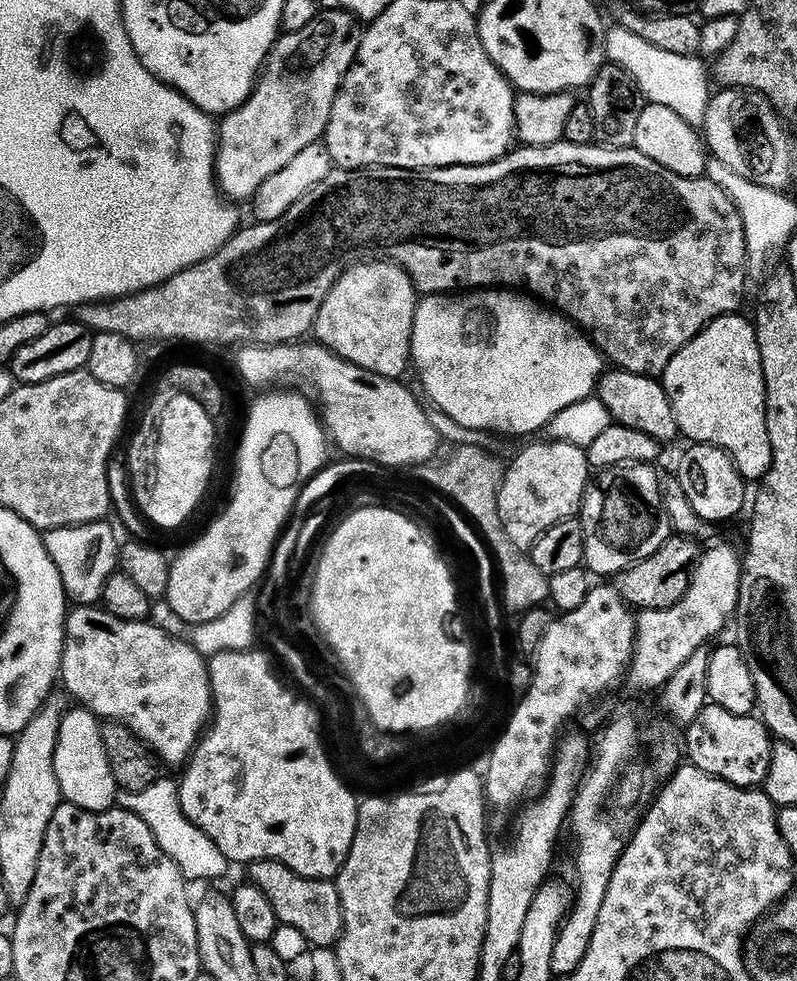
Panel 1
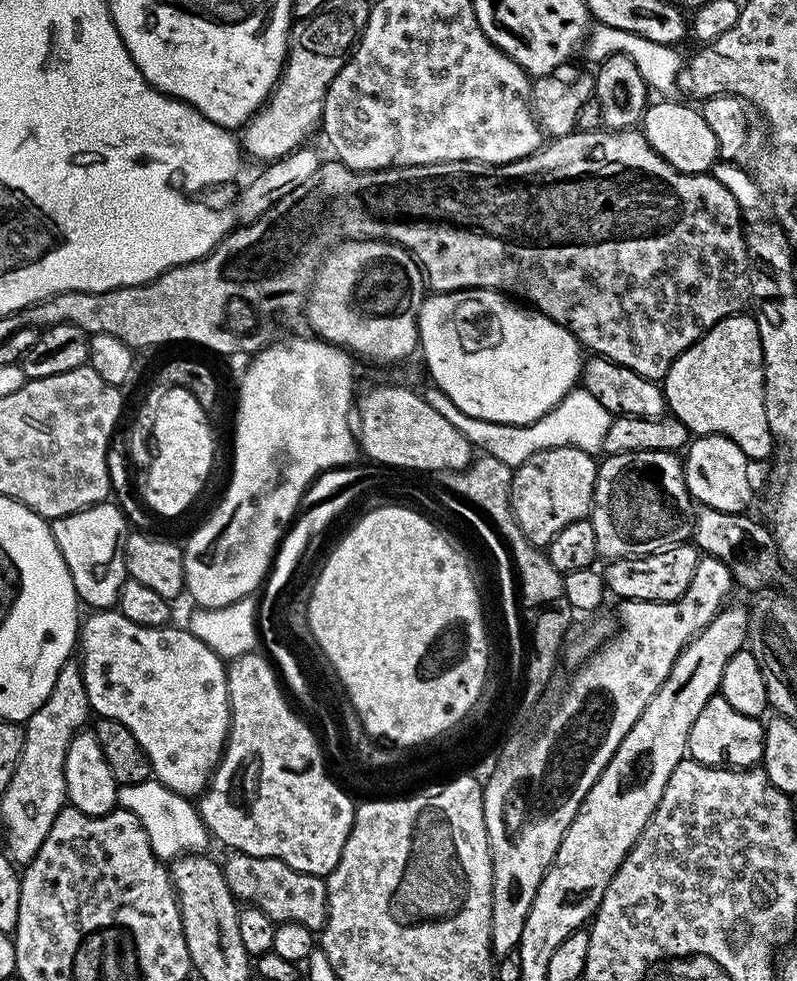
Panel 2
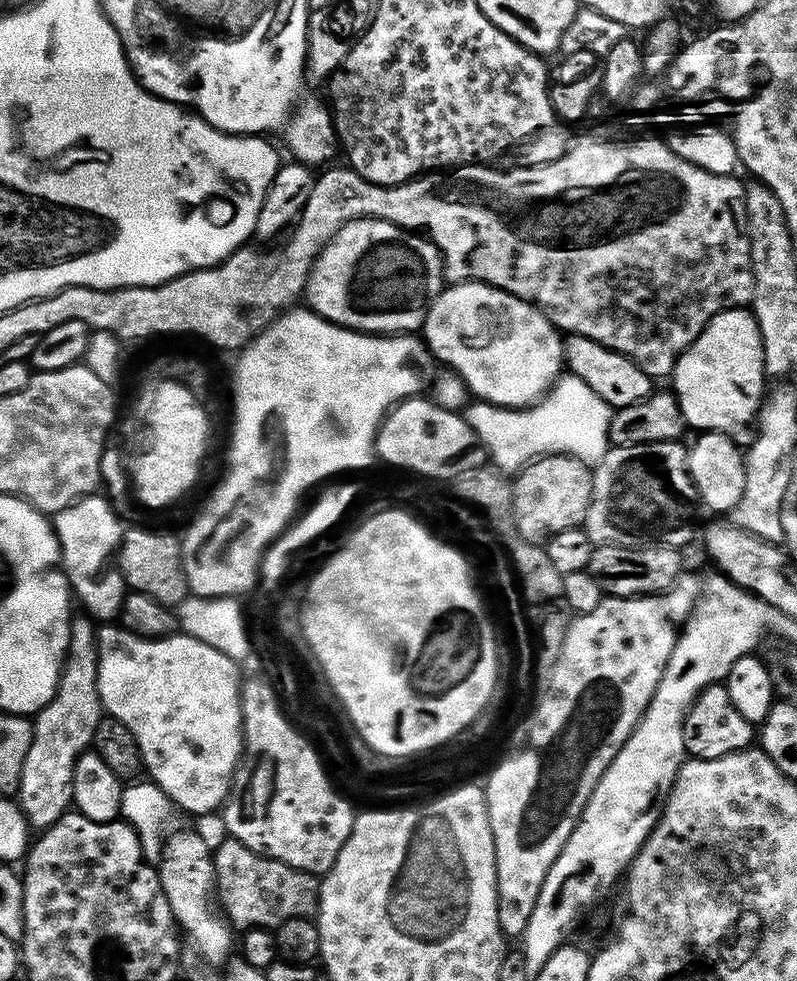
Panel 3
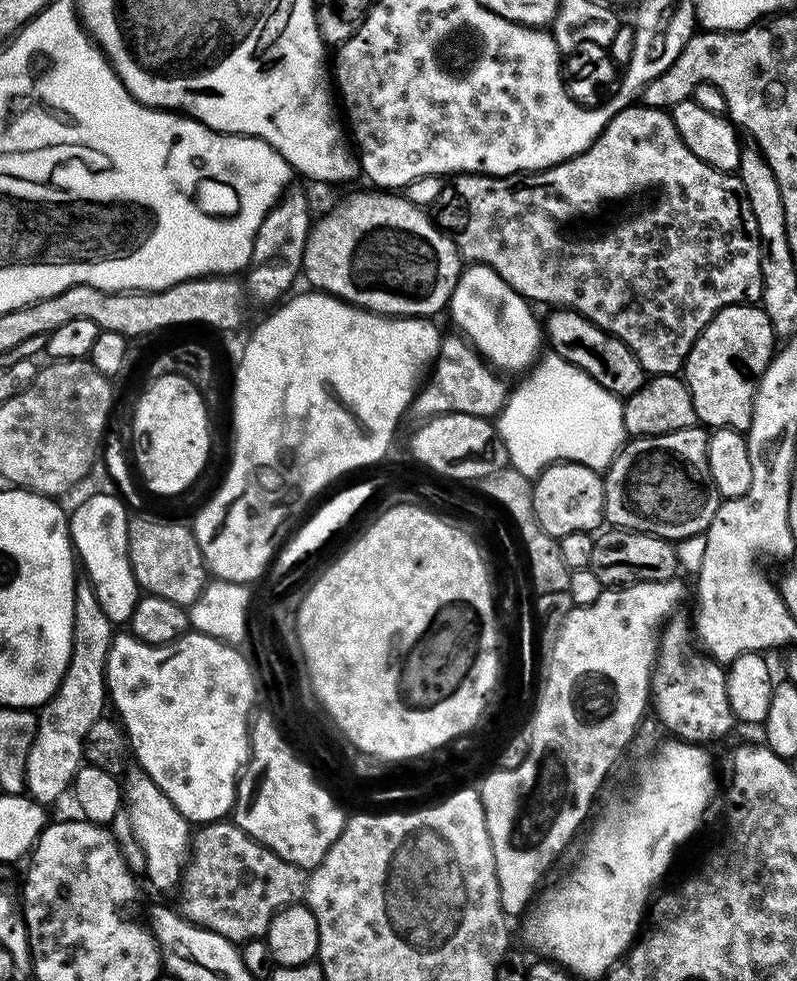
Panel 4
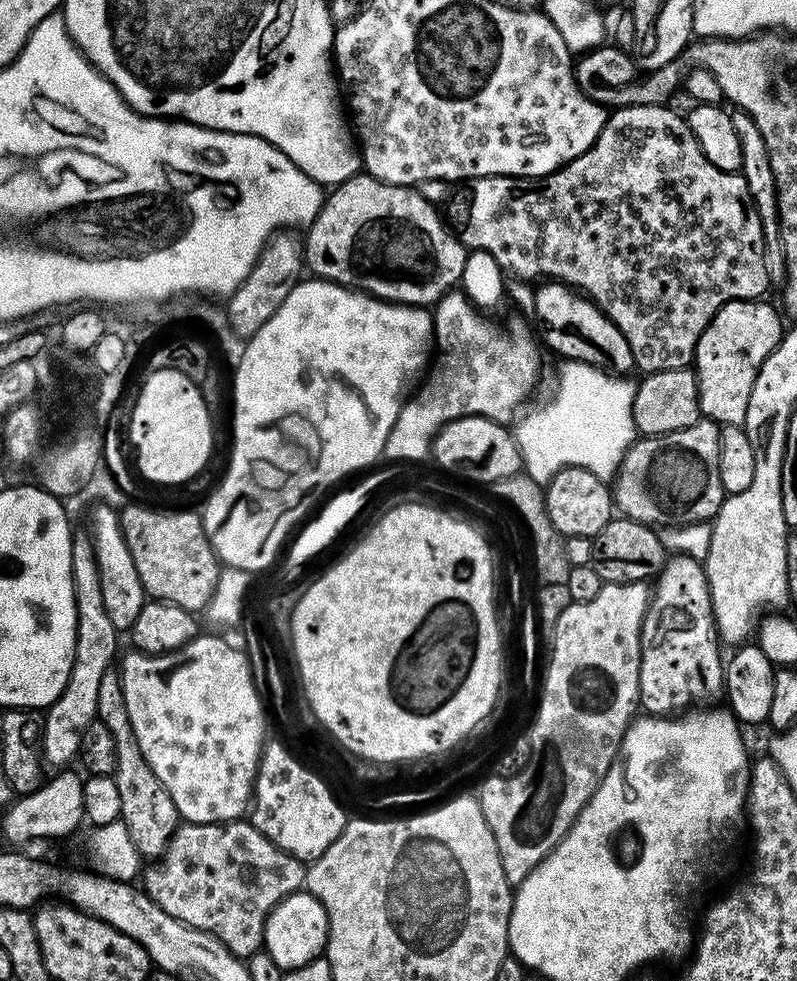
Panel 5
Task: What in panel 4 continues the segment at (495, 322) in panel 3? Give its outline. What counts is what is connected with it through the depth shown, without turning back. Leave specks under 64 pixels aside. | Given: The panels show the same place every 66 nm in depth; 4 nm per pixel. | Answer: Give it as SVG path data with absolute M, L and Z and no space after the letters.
M469 263L461 271L446 309L461 332L457 333L493 369L505 368L508 372L520 373L533 367L541 351L542 324L536 321L532 311L533 305L519 296L490 266L474 263Z

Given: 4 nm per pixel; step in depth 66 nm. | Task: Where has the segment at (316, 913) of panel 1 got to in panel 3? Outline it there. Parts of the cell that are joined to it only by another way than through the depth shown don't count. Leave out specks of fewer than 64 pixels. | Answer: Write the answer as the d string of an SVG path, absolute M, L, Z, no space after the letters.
M224 838L220 845L215 845L212 866L216 872L214 896L219 911L233 929L276 930L287 920L315 917L316 901L320 898L320 881L315 872L298 870L286 862L261 856L231 838Z

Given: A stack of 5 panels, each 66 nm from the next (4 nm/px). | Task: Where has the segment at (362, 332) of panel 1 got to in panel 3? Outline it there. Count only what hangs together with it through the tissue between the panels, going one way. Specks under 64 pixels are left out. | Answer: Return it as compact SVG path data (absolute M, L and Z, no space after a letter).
M365 218L362 220L351 220L343 224L330 238L330 242L324 246L324 249L318 253L308 275L308 284L304 288L304 296L306 297L307 307L311 311L318 313L323 320L330 320L334 324L341 324L343 328L350 328L354 332L363 332L378 336L416 334L423 329L424 316L428 313L428 306L432 303L434 294L441 291L444 283L444 259L440 256L440 251L433 246L432 241L427 236L418 232L410 232L407 228L398 226L389 220Z

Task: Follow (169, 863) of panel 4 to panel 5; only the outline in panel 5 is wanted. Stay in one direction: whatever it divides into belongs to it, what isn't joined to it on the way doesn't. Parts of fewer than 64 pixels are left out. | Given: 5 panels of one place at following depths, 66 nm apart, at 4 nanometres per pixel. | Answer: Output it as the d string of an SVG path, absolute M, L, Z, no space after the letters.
M110 670L102 678L102 687L98 690L96 714L99 723L104 724L114 738L116 751L114 779L122 802L120 820L126 826L130 834L130 842L134 842L141 857L159 858L168 849L168 843L172 841L172 835L176 833L182 817L176 811L170 794L166 794L162 782L158 782L158 774L150 770L150 762L146 762L146 758L142 758L142 750L138 750L138 738L134 738L134 730L130 726L130 714L126 714L126 702L122 698L119 671Z

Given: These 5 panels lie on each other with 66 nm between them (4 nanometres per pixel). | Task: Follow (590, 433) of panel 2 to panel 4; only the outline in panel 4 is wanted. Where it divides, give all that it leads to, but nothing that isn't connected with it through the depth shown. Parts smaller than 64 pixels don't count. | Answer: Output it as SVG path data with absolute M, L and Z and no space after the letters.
M549 351L547 355L541 355L535 361L534 367L523 377L524 384L518 385L513 392L511 389L510 395L504 401L504 407L495 417L496 435L504 444L508 464L518 470L518 474L529 478L540 476L544 468L561 460L590 466L595 472L603 473L626 443L624 400L610 390L598 386L594 378L566 362L557 352Z

